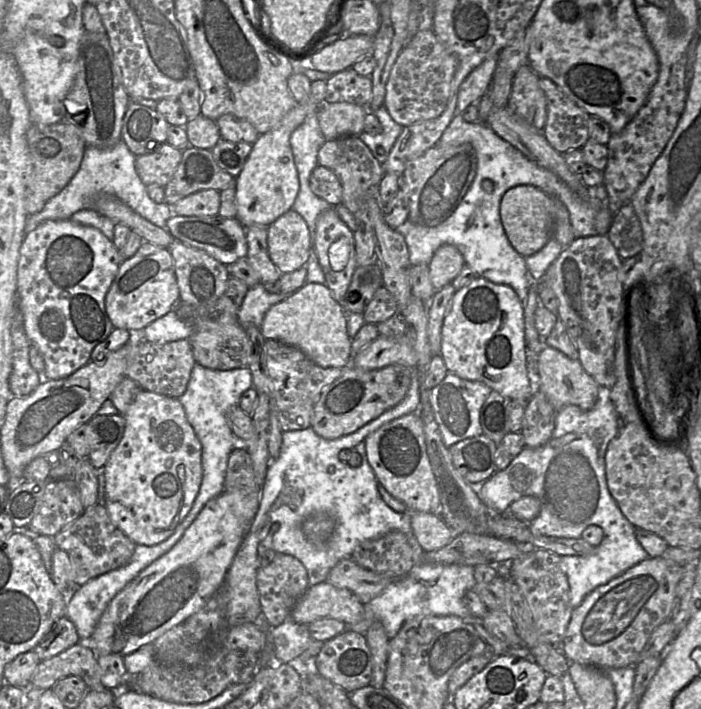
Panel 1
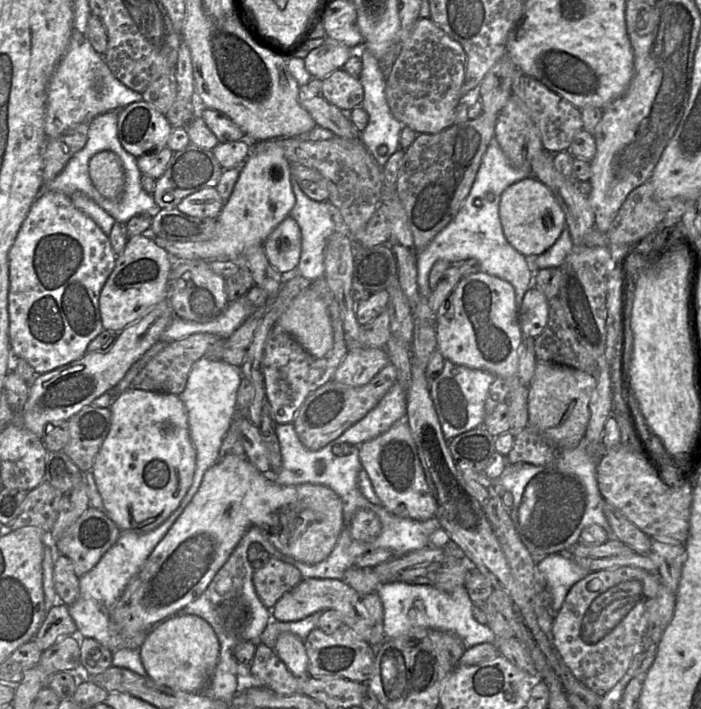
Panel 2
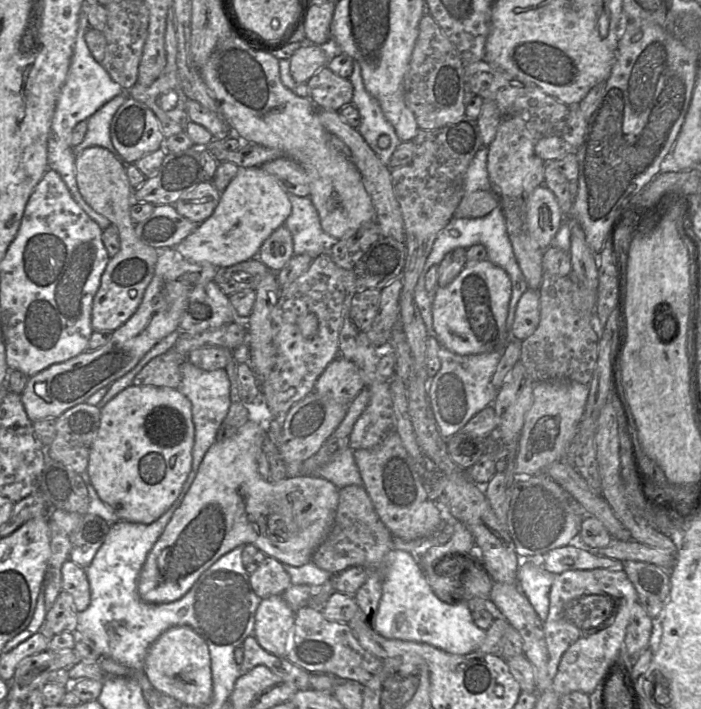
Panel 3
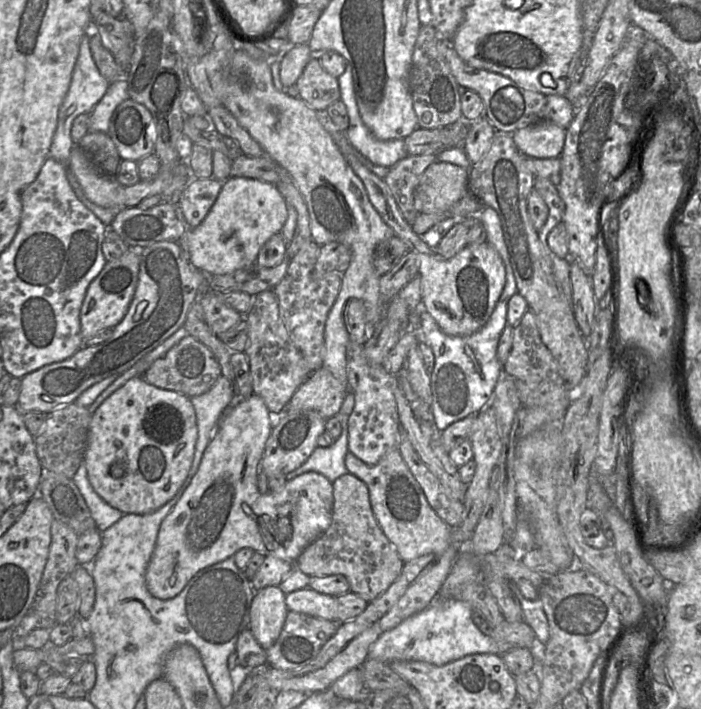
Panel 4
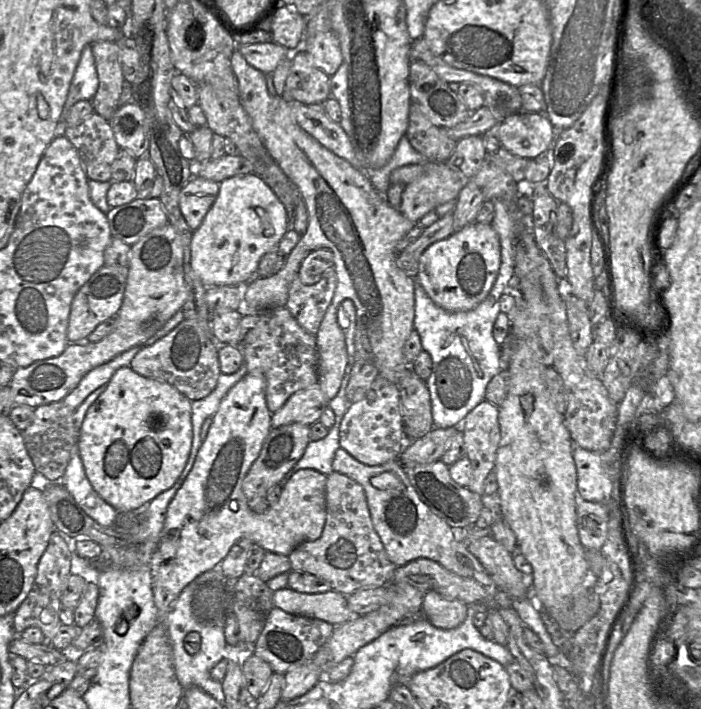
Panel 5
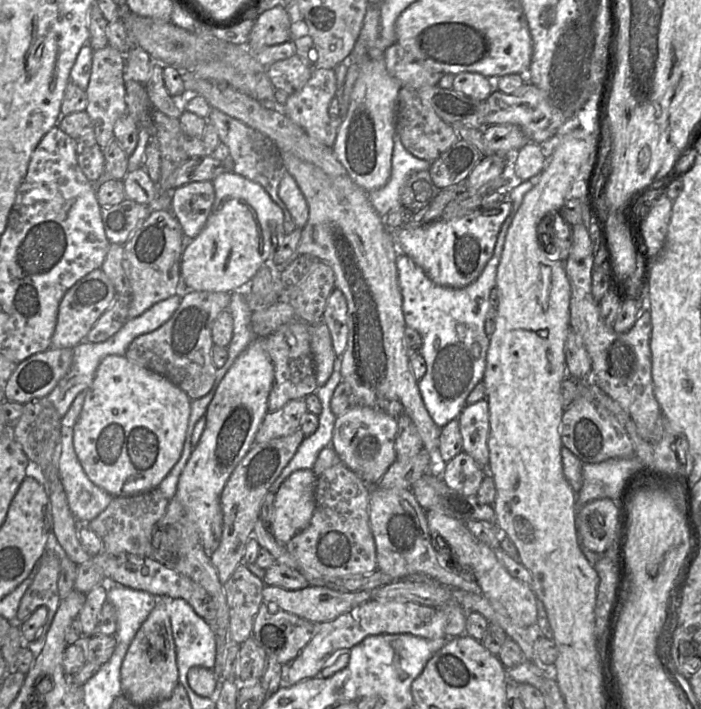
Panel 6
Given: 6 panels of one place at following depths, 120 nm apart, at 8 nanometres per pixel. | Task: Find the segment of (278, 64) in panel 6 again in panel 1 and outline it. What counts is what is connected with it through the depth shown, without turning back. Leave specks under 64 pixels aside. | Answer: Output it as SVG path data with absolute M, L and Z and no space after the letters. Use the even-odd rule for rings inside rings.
M353 68L337 72L326 81L325 102L349 102L368 107L372 99L371 76L362 76Z

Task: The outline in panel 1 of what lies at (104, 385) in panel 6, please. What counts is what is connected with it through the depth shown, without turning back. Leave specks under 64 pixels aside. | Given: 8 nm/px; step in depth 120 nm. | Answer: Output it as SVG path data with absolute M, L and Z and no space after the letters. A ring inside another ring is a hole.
M141 390L123 417L123 436L103 467L104 506L112 523L132 542L153 546L171 536L192 507L202 480L201 443L178 398Z

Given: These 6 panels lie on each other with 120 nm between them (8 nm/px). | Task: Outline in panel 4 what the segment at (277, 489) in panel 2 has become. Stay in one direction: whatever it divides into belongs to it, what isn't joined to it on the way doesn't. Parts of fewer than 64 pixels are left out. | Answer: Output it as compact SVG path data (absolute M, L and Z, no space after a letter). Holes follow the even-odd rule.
M256 394L237 399L223 417L203 453L192 481L160 525L145 576L147 589L154 597L161 600L174 598L200 570L233 557L242 548L251 548L265 556L291 562L295 566L295 561L303 550L331 525L333 485L320 473L303 473L287 481L278 493L259 492L257 477L260 461L273 429L273 418L264 401Z

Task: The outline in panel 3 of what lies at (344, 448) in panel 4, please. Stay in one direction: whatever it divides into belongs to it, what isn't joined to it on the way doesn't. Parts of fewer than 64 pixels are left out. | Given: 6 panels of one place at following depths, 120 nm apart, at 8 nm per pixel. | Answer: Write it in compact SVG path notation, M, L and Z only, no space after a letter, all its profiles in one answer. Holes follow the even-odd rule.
M350 447L337 450L328 463L307 476L322 477L339 489L349 485L363 486L363 480Z

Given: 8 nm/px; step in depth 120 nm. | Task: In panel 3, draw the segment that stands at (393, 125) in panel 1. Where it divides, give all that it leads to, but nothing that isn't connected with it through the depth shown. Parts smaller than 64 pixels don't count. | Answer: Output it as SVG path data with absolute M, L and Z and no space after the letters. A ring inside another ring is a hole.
M354 61L353 72L348 79L353 85L351 103L356 106L361 116L361 123L357 129L381 162L388 166L390 158L401 140L383 114L377 99L365 89L361 67L357 61ZM381 135L386 135L390 139L386 148L381 148L378 145L378 139Z

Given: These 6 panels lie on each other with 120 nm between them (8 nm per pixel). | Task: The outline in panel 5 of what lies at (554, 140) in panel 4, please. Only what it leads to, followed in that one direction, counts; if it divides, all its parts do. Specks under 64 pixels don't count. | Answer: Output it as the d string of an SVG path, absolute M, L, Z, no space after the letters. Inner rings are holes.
M518 112L497 123L495 136L509 152L533 159L554 143L554 126L545 114Z

